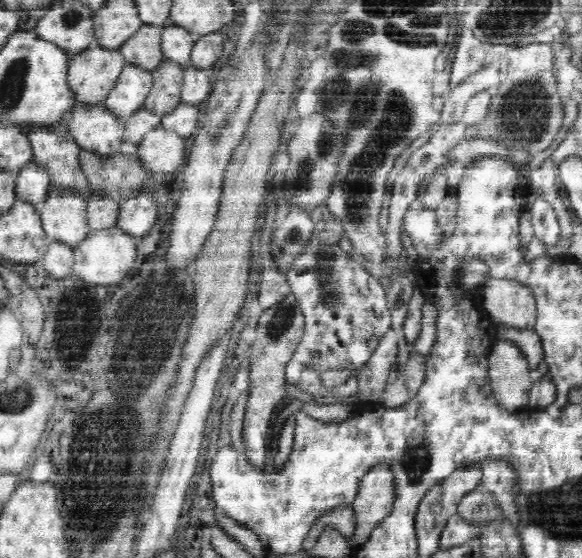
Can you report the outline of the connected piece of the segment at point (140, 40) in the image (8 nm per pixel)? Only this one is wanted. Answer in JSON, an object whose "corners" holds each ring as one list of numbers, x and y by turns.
{"corners":[[143,24,127,41,119,48,121,56,127,64,132,64,149,70,156,70,166,59,161,51,162,25]]}

